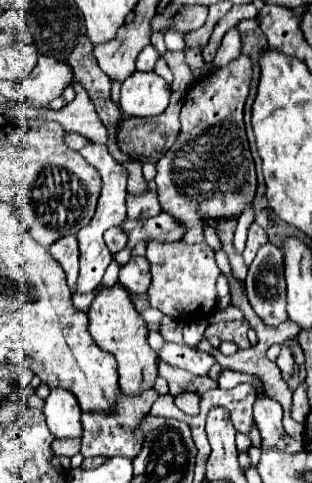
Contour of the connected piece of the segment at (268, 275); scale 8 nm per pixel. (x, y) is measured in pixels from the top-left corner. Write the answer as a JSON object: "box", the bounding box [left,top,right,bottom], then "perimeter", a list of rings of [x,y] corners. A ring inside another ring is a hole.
{"box":[246,242,286,326],"perimeter":[[[272,242],[258,248],[258,254],[248,268],[246,294],[264,324],[278,326],[280,322],[286,322],[284,252]]]}

